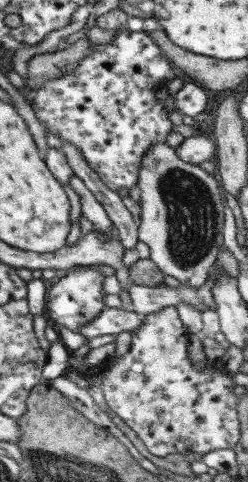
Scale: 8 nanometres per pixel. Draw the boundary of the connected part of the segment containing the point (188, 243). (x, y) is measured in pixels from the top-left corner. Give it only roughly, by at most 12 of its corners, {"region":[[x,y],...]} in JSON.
{"region":[[167,142],[144,156],[139,239],[194,289],[224,246],[216,173]]}

